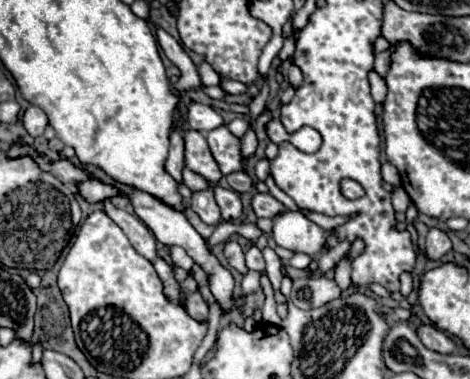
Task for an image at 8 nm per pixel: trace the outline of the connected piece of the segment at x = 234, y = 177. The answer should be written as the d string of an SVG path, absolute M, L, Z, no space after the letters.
M246 172L228 174L228 176L226 176L226 182L228 182L230 188L236 190L236 192L248 192L248 190L252 190L252 186L254 186L252 178L250 178Z

